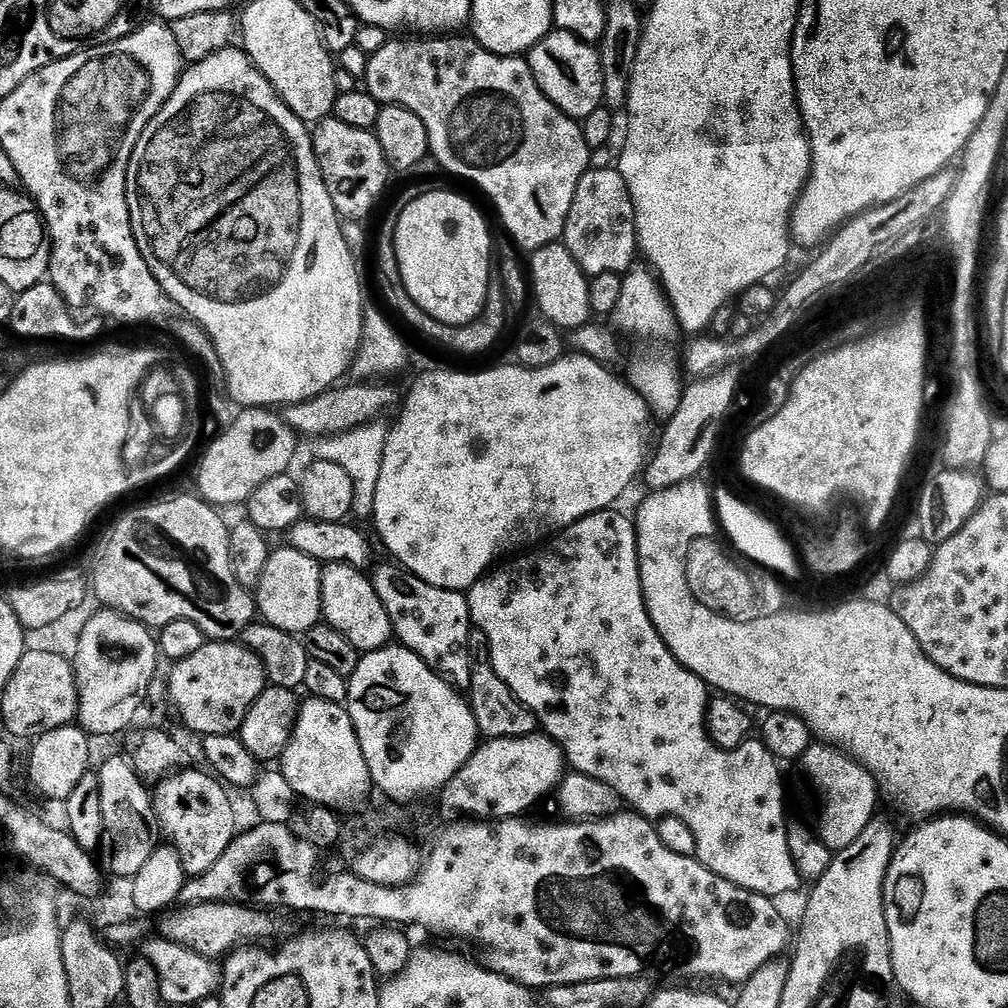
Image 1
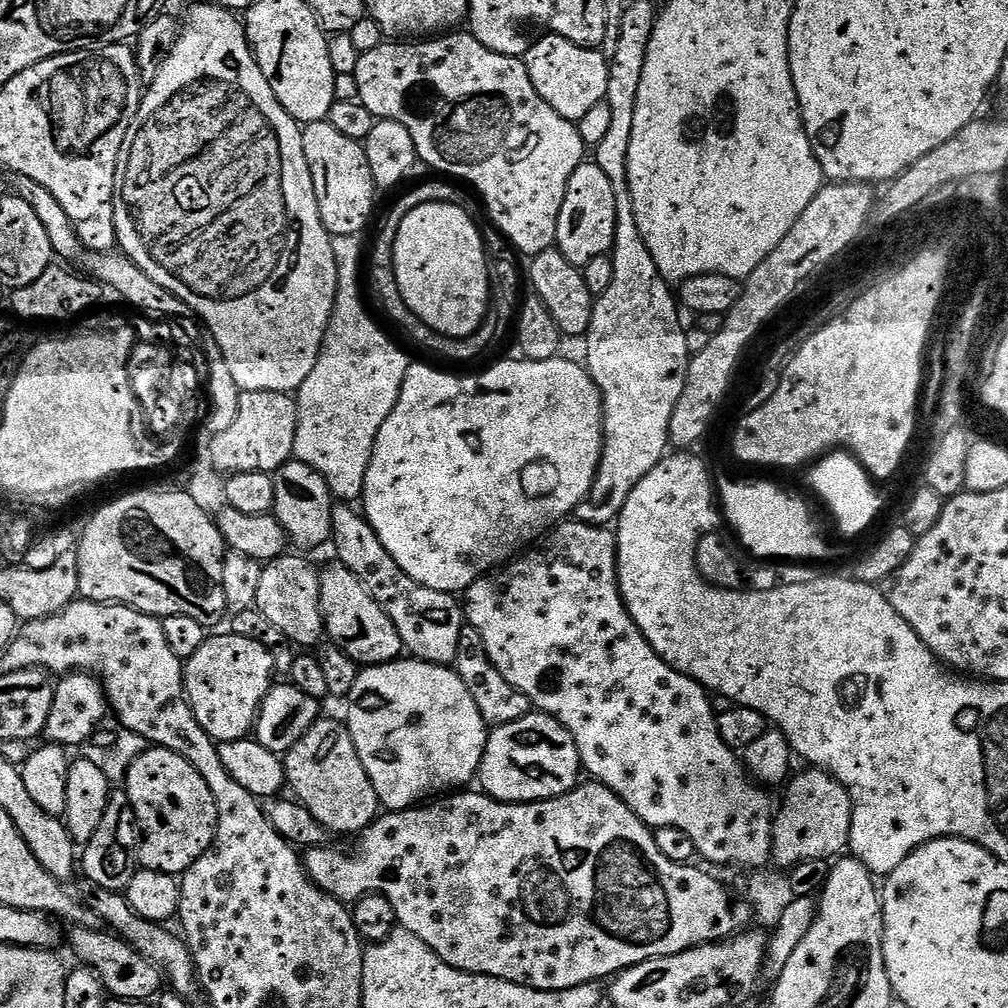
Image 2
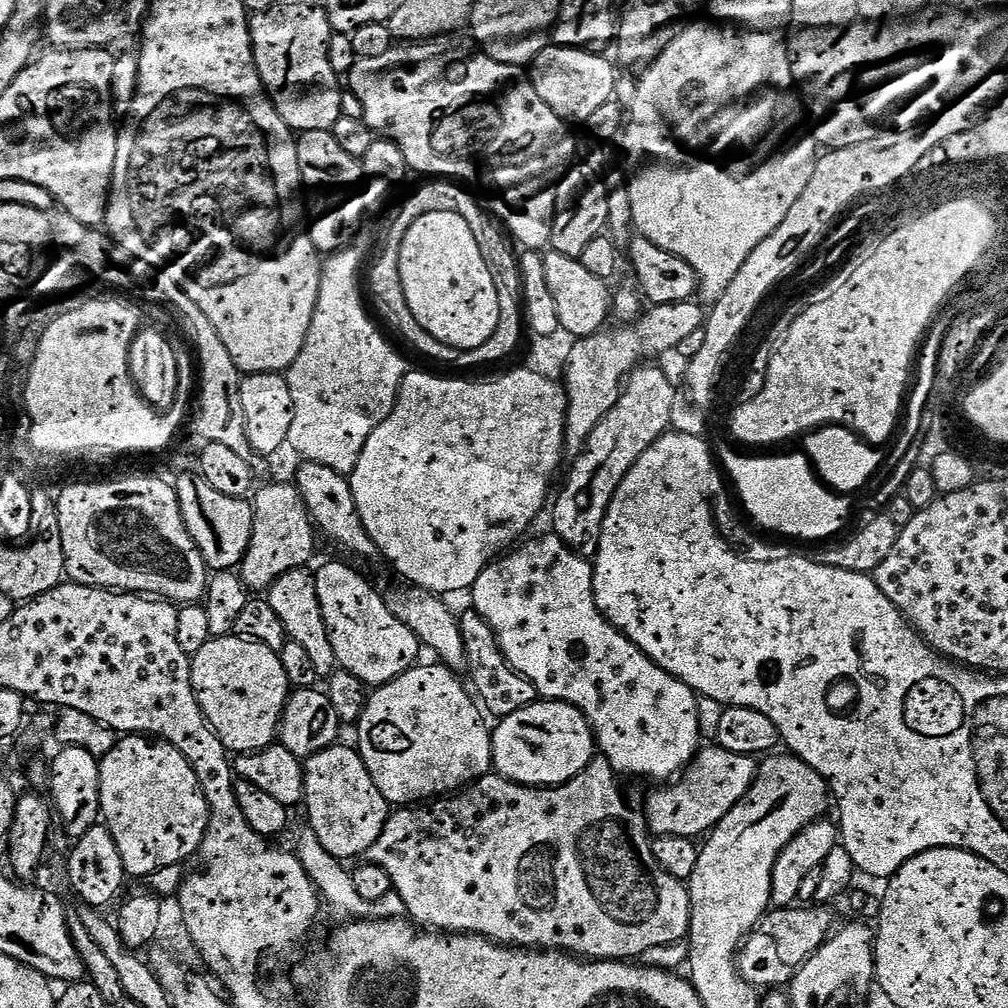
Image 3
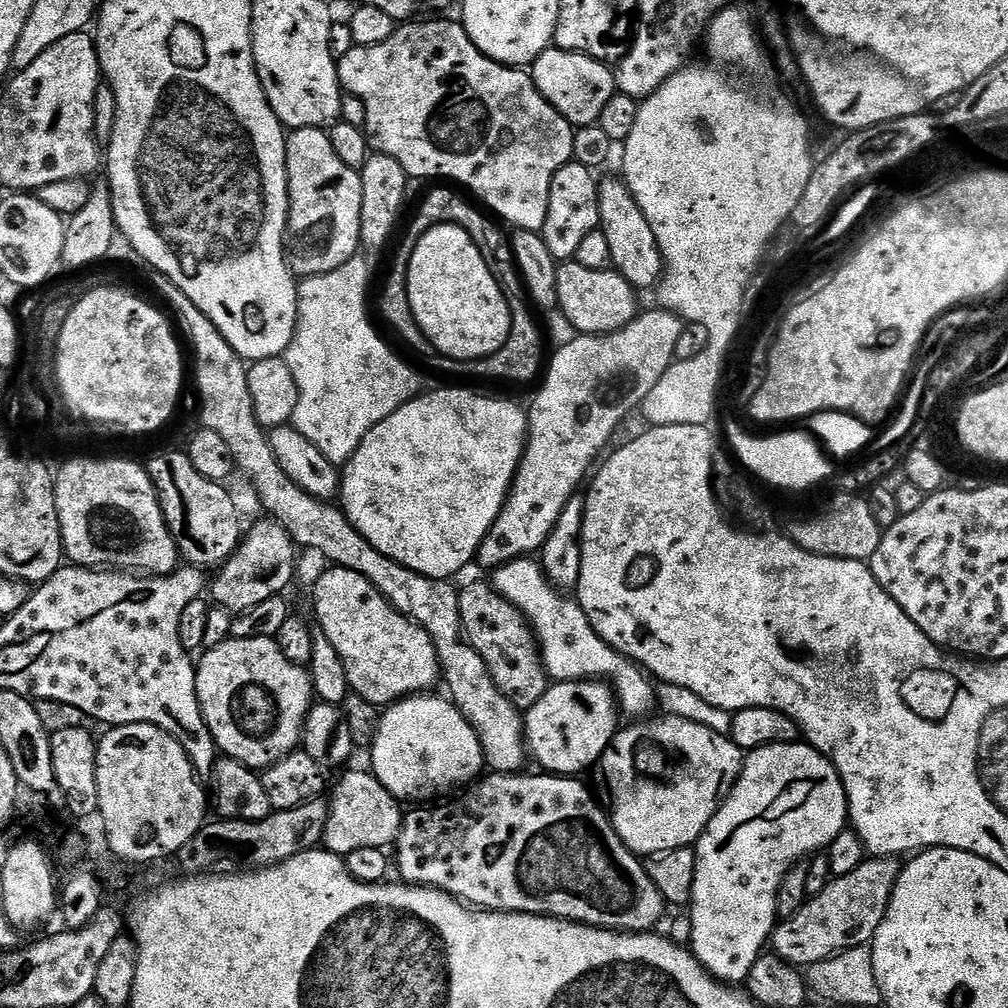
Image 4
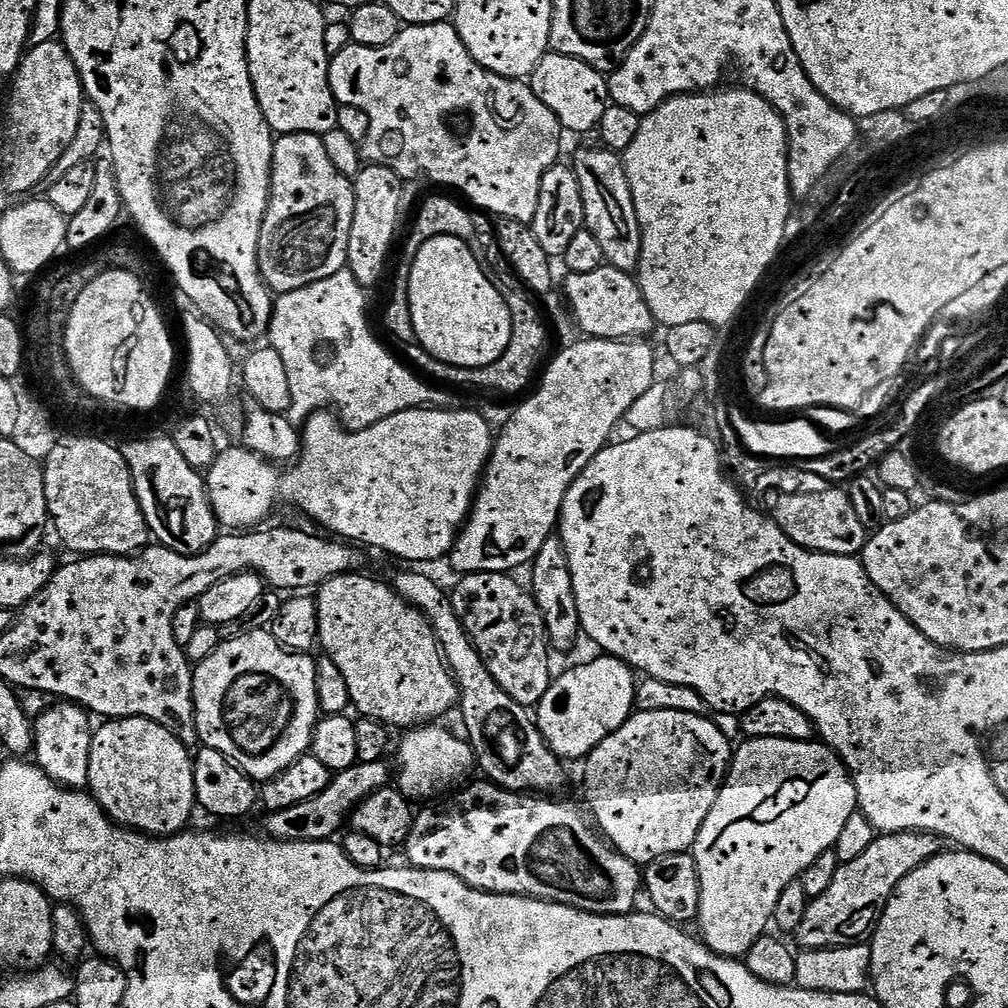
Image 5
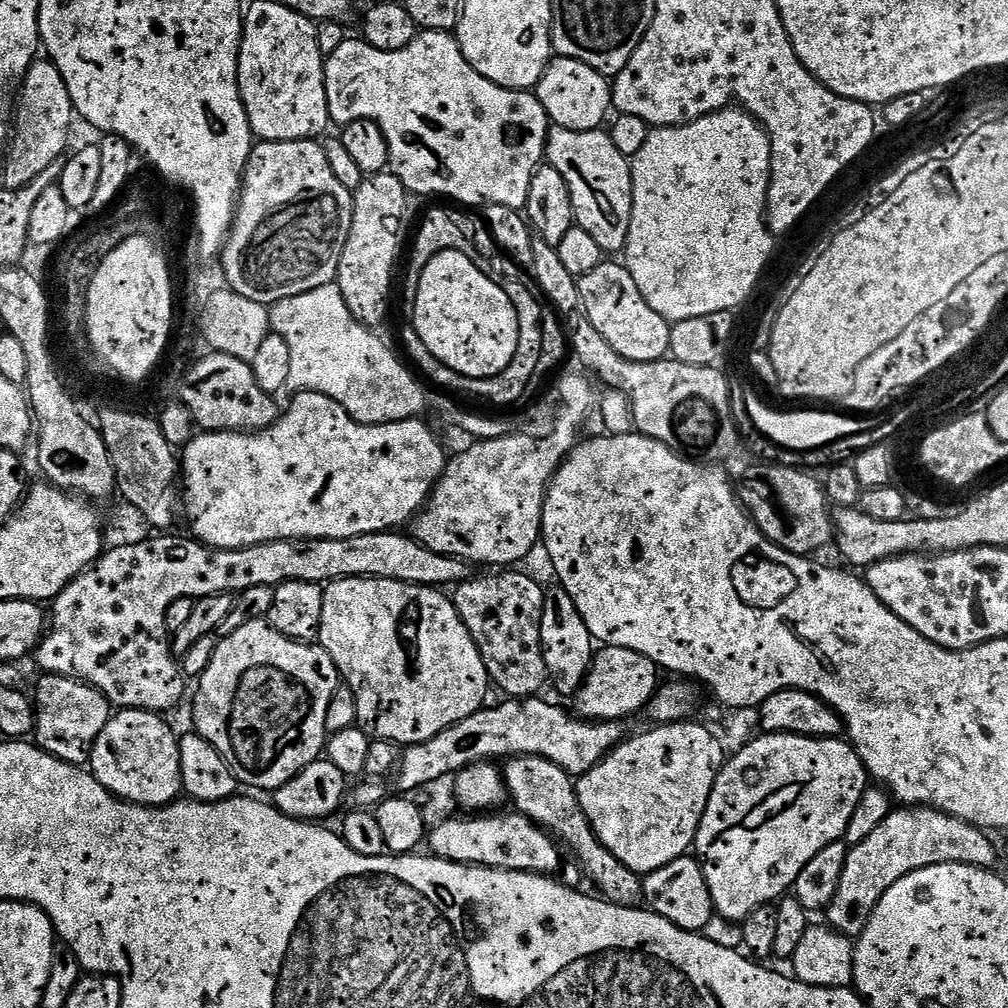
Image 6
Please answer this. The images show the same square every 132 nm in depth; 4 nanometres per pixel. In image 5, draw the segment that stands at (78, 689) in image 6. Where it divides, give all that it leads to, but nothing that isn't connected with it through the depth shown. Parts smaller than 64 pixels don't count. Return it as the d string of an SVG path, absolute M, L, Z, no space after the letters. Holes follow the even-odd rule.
M56 702L46 714L34 720L34 760L40 769L63 788L84 790L88 788L88 771L90 770L90 750L94 724L89 713L79 704Z

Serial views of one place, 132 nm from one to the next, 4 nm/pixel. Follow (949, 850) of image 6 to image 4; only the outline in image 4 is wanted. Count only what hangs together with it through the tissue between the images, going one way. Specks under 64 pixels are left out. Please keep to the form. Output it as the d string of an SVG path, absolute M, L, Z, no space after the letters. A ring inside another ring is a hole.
M868 858L850 874L829 879L817 896L805 900L794 915L772 929L770 948L775 955L797 966L811 966L863 944L871 945L892 897L901 865L892 858Z

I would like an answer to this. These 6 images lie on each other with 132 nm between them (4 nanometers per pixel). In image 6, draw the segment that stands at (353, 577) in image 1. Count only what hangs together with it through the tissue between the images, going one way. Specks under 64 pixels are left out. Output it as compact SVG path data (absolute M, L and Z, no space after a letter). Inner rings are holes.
M355 576L345 580L334 580L324 588L322 622L320 623L318 643L320 647L326 650L326 654L330 654L334 666L340 671L343 683L354 694L358 706L356 724L363 732L368 733L369 737L377 740L389 740L401 746L426 742L430 738L442 734L442 730L470 718L470 714L474 714L485 707L487 700L484 699L488 696L488 688L490 689L486 662L482 658L470 630L466 630L455 603L449 597L447 600L440 592L443 591L436 586L407 584L397 580L374 580L371 576Z

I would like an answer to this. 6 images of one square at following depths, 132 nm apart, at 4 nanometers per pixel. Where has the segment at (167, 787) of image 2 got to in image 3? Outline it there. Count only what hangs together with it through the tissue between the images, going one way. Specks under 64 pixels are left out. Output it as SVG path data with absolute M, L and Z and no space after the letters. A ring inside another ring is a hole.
M128 734L117 739L114 750L100 760L100 815L122 854L125 873L150 878L158 870L183 865L199 853L208 825L208 803L190 762L173 744L147 734Z

